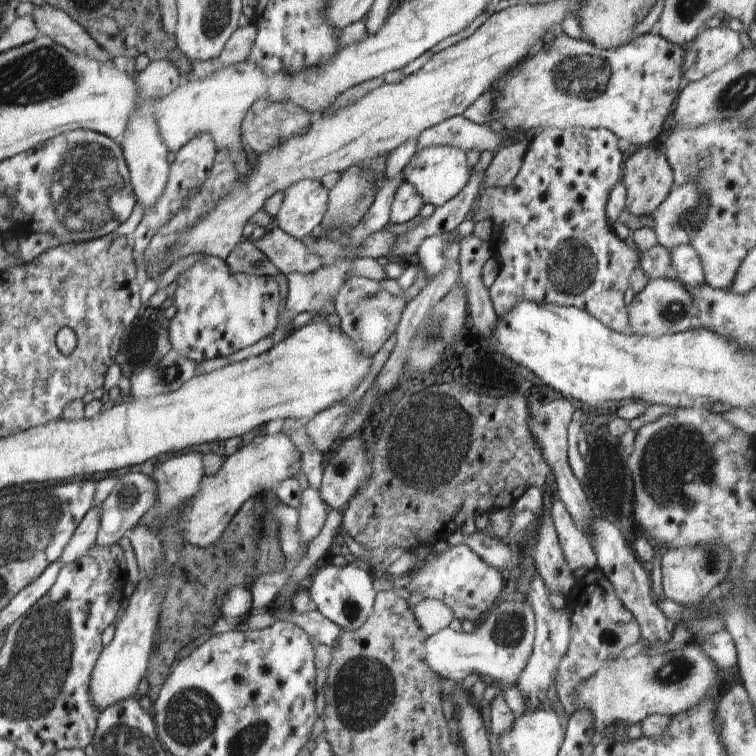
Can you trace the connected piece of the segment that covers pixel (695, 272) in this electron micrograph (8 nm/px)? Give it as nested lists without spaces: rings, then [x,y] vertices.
[[[688,243],[679,244],[669,250],[670,260],[673,269],[676,271],[677,279],[681,281],[686,288],[693,289],[698,285],[708,285],[705,282],[700,257],[695,248]]]

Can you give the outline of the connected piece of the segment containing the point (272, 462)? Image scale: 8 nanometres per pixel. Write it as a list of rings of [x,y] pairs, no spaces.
[[[283,430],[276,434],[260,435],[252,442],[242,444],[232,456],[226,458],[222,468],[212,475],[203,478],[199,493],[187,504],[180,517],[179,526],[183,527],[183,540],[191,545],[207,547],[216,544],[224,529],[234,518],[236,511],[249,498],[258,496],[264,489],[275,490],[284,479],[296,477],[302,478],[302,484],[306,486],[306,478],[302,472],[302,456],[292,444],[290,434]]]

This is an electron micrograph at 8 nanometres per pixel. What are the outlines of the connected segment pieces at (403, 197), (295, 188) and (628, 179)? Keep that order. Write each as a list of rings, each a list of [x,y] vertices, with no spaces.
[[[404,178],[394,195],[389,221],[392,224],[406,224],[418,214],[422,206],[424,206],[422,198],[416,194],[414,186]]]
[[[302,179],[284,191],[282,205],[274,218],[276,218],[278,226],[284,232],[287,232],[292,238],[303,242],[319,226],[320,219],[324,216],[326,205],[327,188],[323,187],[320,181]]]
[[[660,146],[630,147],[630,150],[624,154],[622,169],[622,182],[627,190],[625,210],[636,216],[651,215],[674,186],[672,170]]]

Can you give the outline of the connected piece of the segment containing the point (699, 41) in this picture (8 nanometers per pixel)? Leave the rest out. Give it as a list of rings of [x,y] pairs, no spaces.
[[[726,23],[708,27],[684,48],[683,80],[691,83],[708,76],[735,59],[743,48],[742,34],[727,27]]]

